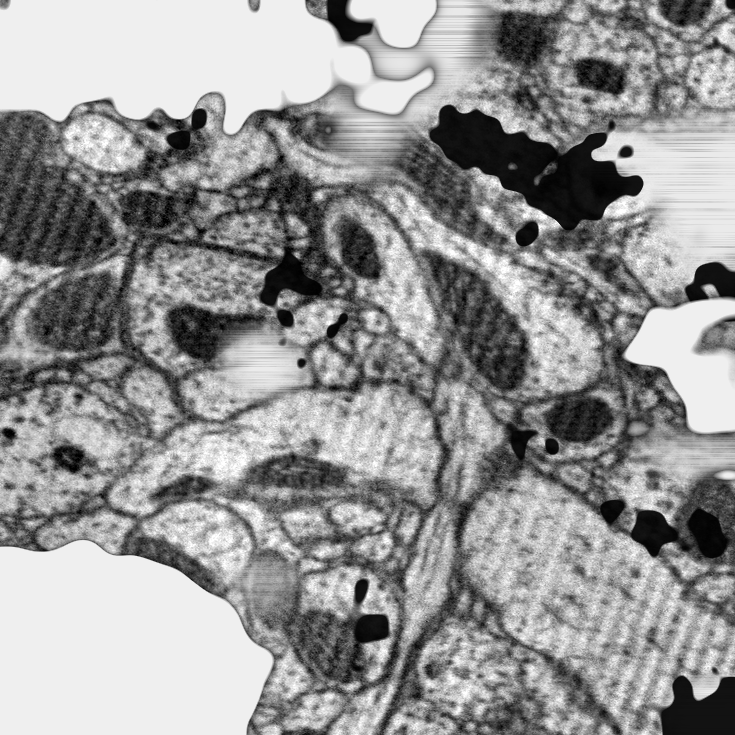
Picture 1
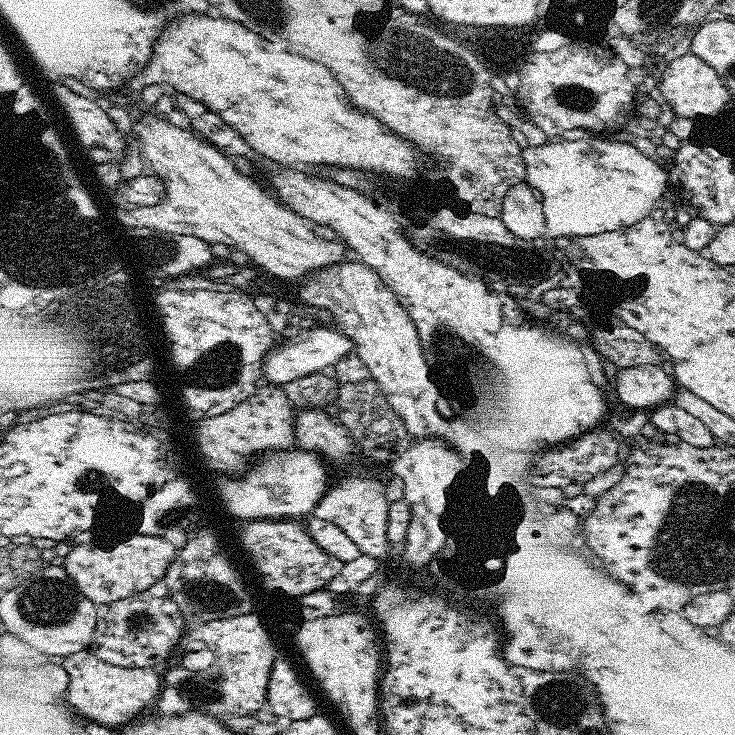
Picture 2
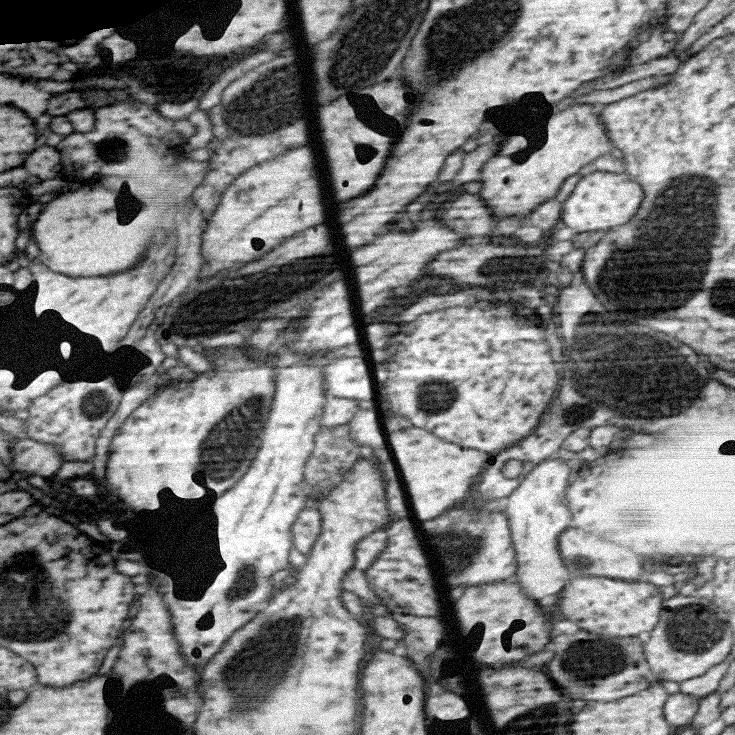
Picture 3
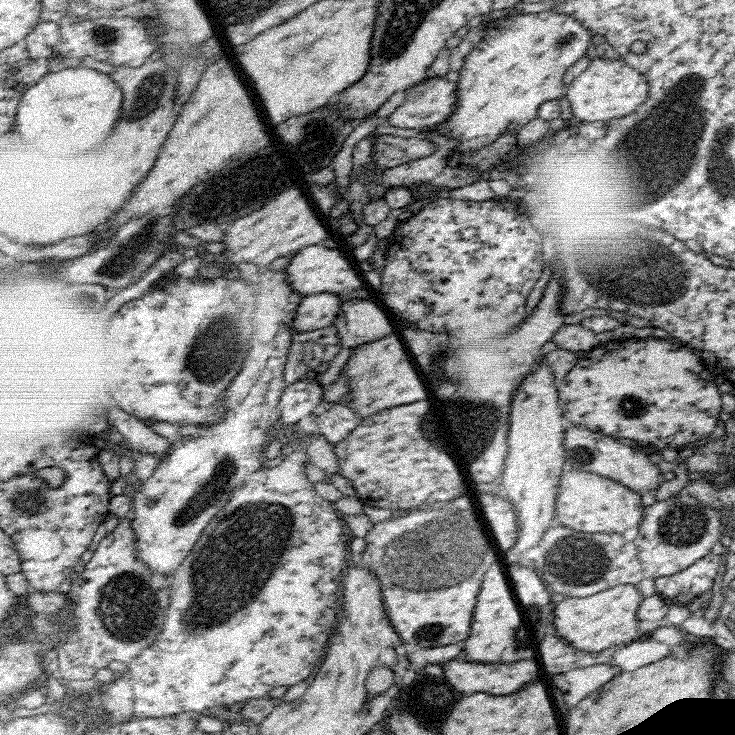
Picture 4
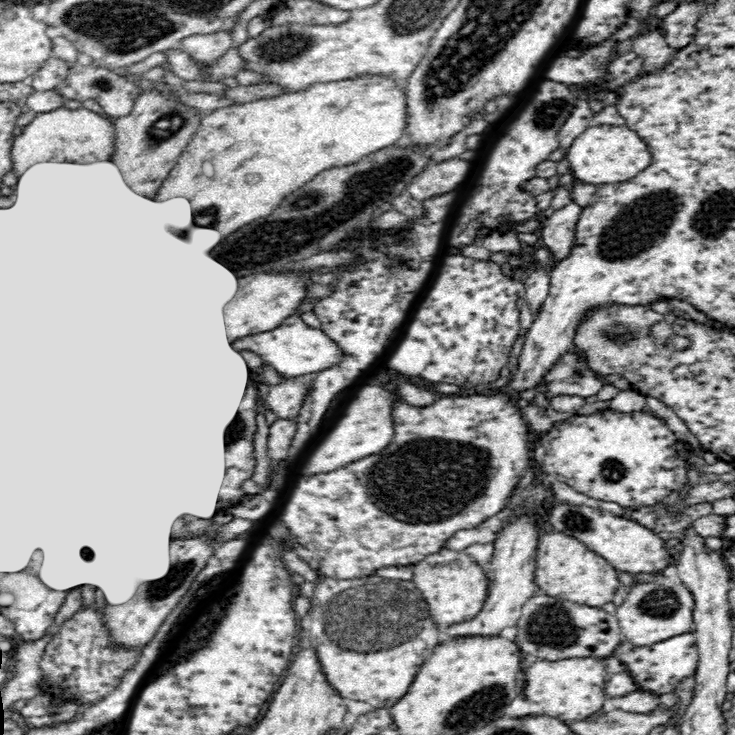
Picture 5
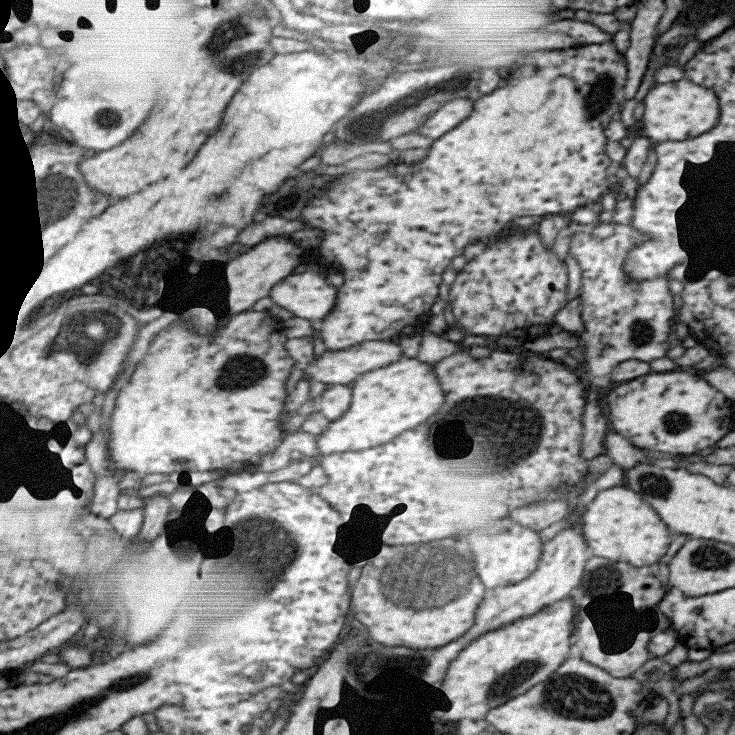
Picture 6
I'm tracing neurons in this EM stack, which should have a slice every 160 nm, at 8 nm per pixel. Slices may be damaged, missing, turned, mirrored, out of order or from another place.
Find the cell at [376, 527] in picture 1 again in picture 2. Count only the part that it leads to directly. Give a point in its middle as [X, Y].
[332, 542]

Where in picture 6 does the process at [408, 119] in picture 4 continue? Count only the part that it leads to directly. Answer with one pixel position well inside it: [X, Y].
[450, 116]

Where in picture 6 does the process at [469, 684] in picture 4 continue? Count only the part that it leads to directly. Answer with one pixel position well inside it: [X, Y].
[582, 707]

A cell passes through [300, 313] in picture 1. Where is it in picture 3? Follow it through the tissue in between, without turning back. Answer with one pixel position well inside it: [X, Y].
[359, 379]

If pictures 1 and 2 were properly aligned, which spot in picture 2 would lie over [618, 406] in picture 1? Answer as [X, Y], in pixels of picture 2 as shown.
[600, 427]

